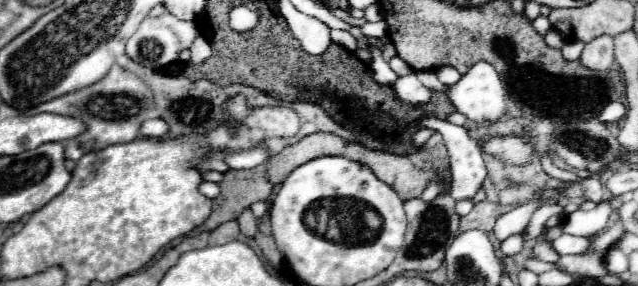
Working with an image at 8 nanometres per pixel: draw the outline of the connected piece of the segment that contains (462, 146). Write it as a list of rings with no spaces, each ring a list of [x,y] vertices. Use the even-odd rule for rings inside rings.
[[[429,114],[421,120],[423,126],[439,132],[447,146],[449,156],[449,174],[451,174],[451,196],[455,200],[473,198],[487,178],[487,168],[483,152],[477,142],[467,134],[465,128],[439,120]]]

